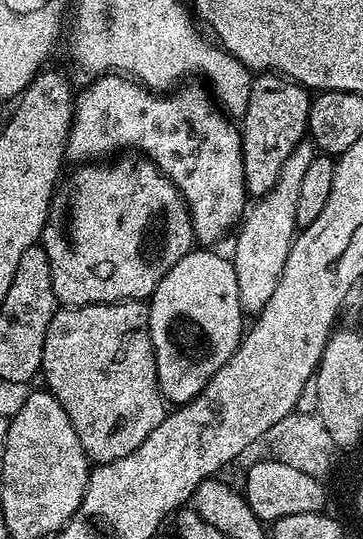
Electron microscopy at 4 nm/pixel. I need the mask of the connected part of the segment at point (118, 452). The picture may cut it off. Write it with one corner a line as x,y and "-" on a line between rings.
121,300
115,304
85,304
82,308
59,307
58,311
54,313
52,322
48,322
48,334
44,334
44,354
42,355
40,376
41,379
46,379
45,387
48,391
56,397
60,406
64,406
64,414
68,414
68,418
72,422
72,426
76,430
76,438
80,438
80,446
84,450
87,460
95,465
116,462
120,458
132,454
132,450
136,450
140,446
140,442
144,442
144,438
148,438
148,434
152,434
152,430
156,430
156,426
160,426
160,422
168,414
167,401
163,400
162,393
158,391
158,375
150,337
150,305
146,300

